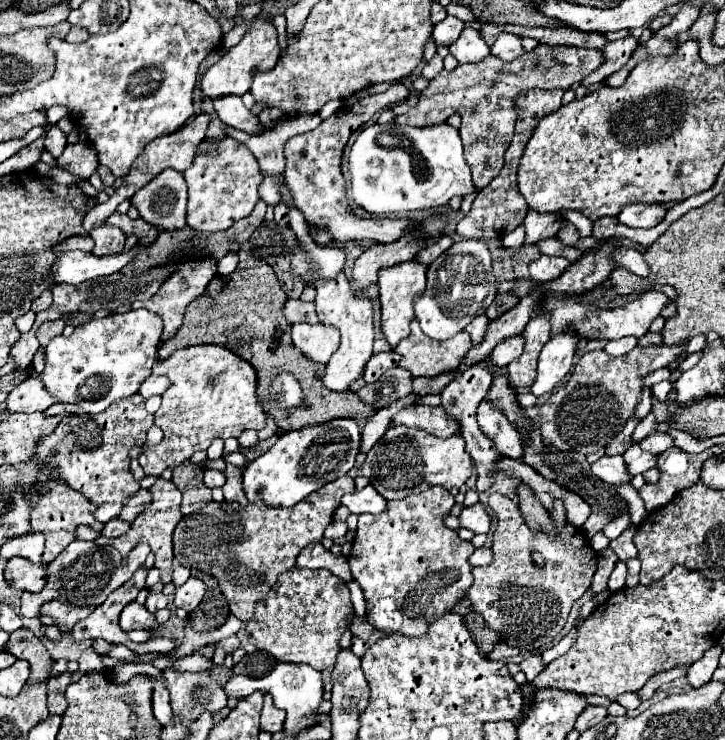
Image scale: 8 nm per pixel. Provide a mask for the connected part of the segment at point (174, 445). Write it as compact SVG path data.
M190 345L172 351L172 355L164 361L156 361L152 367L154 375L166 375L170 379L170 387L162 395L160 409L154 414L154 423L164 431L164 439L158 445L148 447L140 445L142 453L138 457L146 475L162 475L166 467L174 469L182 461L190 459L194 451L208 449L214 437L238 437L244 429L262 429L266 425L266 413L256 399L256 371L254 367L220 345Z

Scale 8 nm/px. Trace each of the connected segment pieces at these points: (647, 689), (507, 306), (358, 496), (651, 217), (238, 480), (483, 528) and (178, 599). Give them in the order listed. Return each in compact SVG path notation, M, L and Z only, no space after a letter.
M685 665L675 667L669 671L659 673L648 680L648 682L638 691L642 702L649 700L656 690L663 684L669 683L686 674L688 667Z
M502 281L502 283L498 285L498 293L496 293L494 303L492 303L490 309L486 311L486 317L488 317L490 321L494 321L494 319L498 319L498 315L502 315L502 313L510 311L512 307L516 307L518 301L520 301L520 299L510 293L510 285L508 285L506 281Z
M366 485L360 491L354 491L352 495L344 495L342 497L342 505L346 505L350 509L350 513L382 513L382 509L386 507L386 499L374 491L370 485Z
M658 203L656 205L626 205L618 213L618 221L628 227L650 229L658 225L664 219L664 215L666 215L666 207Z
M226 465L226 483L224 483L224 498L225 501L238 501L240 505L246 505L248 499L246 499L246 493L244 493L244 487L242 487L242 471L234 465Z
M480 503L464 507L462 513L458 515L458 519L460 519L460 527L470 529L474 533L488 533L488 529L490 529L490 517Z
M190 577L184 585L176 587L176 593L174 593L176 609L184 609L186 613L194 611L198 607L198 603L202 601L204 591L206 591L206 585L200 579Z

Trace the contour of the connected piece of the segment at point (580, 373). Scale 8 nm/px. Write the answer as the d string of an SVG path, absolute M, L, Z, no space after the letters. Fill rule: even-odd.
M636 345L620 357L612 357L606 351L584 353L568 383L558 387L558 391L540 407L542 441L560 451L578 451L584 455L604 449L632 417L642 393L640 379L658 367L666 367L682 351L684 345Z

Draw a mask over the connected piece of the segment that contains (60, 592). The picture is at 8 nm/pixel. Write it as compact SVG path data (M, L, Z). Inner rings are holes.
M76 539L48 565L44 589L38 593L26 593L26 591L22 593L20 613L22 613L22 617L40 617L42 605L52 599L60 599L60 601L80 605L80 607L98 607L100 603L106 601L106 597L114 589L118 589L124 581L128 581L138 567L144 565L148 553L150 553L150 547L140 543L128 553L126 565L122 565L122 557L114 547L106 547L106 545L102 547L92 541Z

